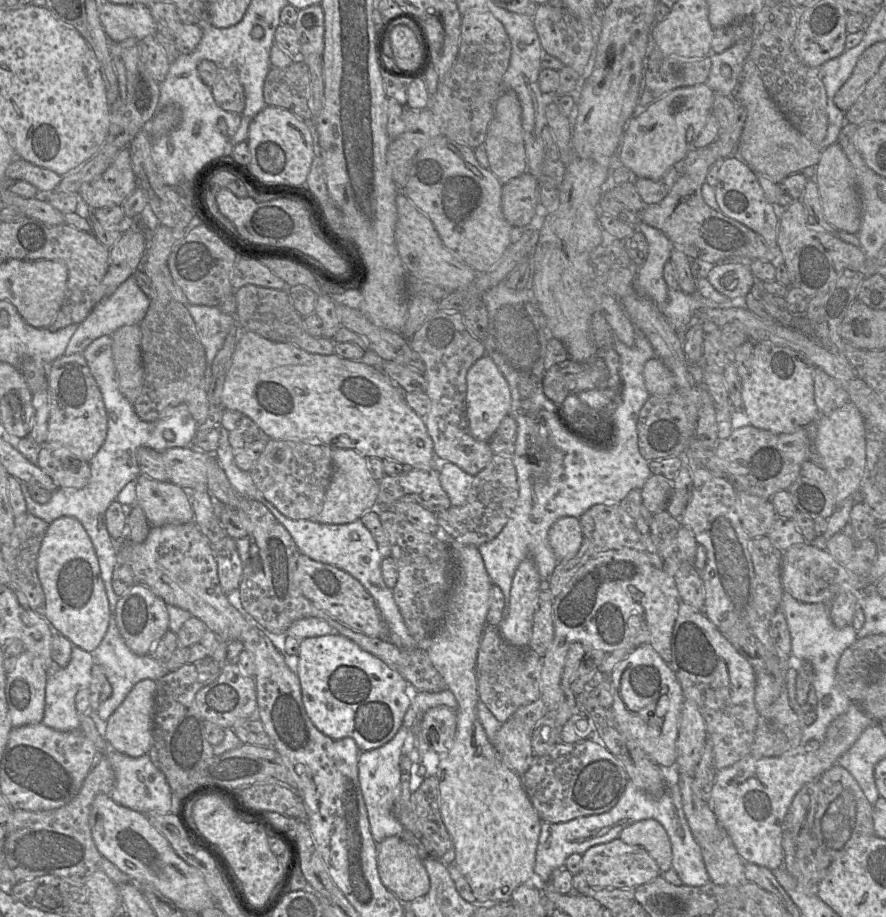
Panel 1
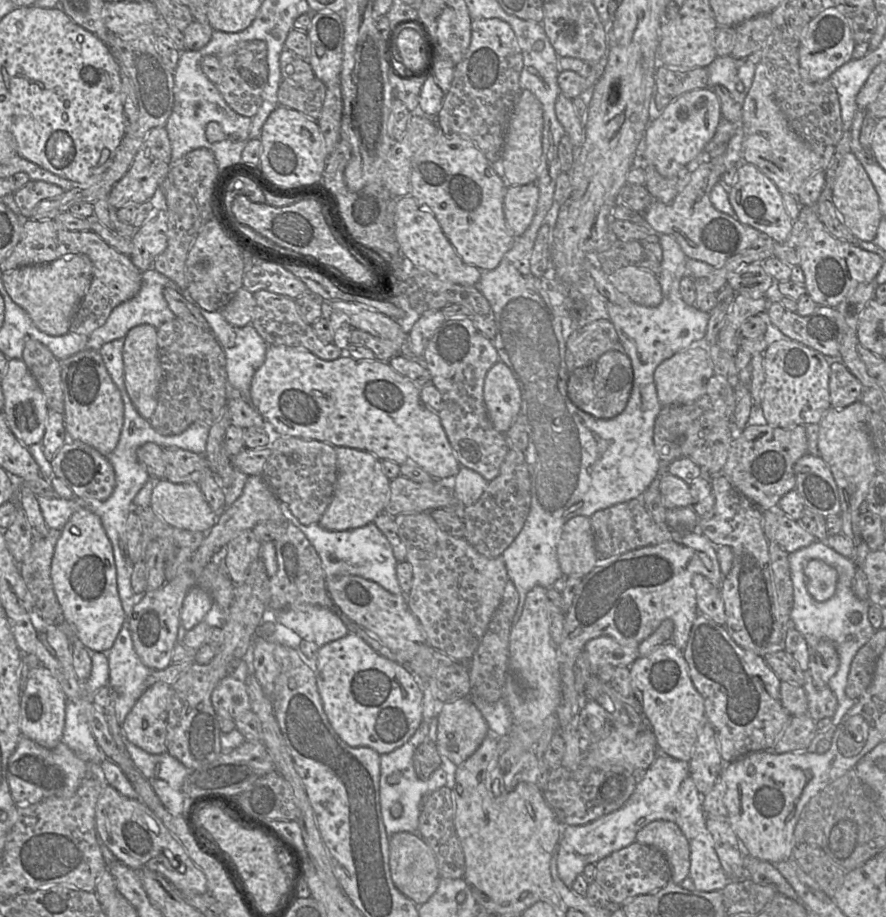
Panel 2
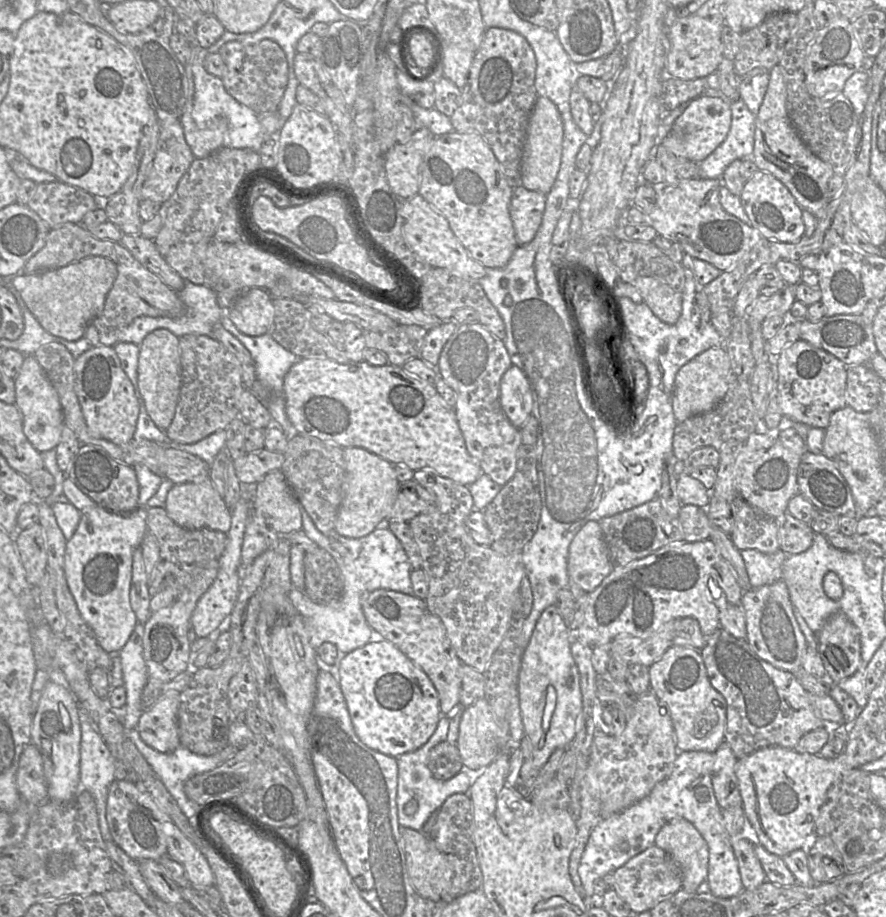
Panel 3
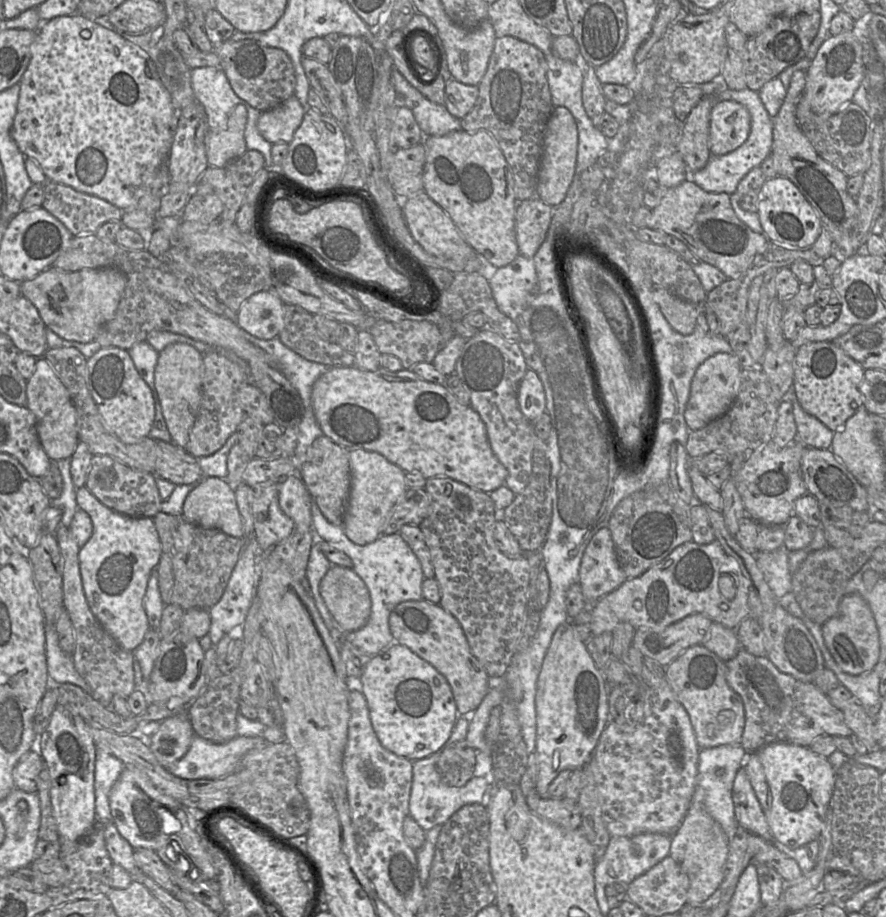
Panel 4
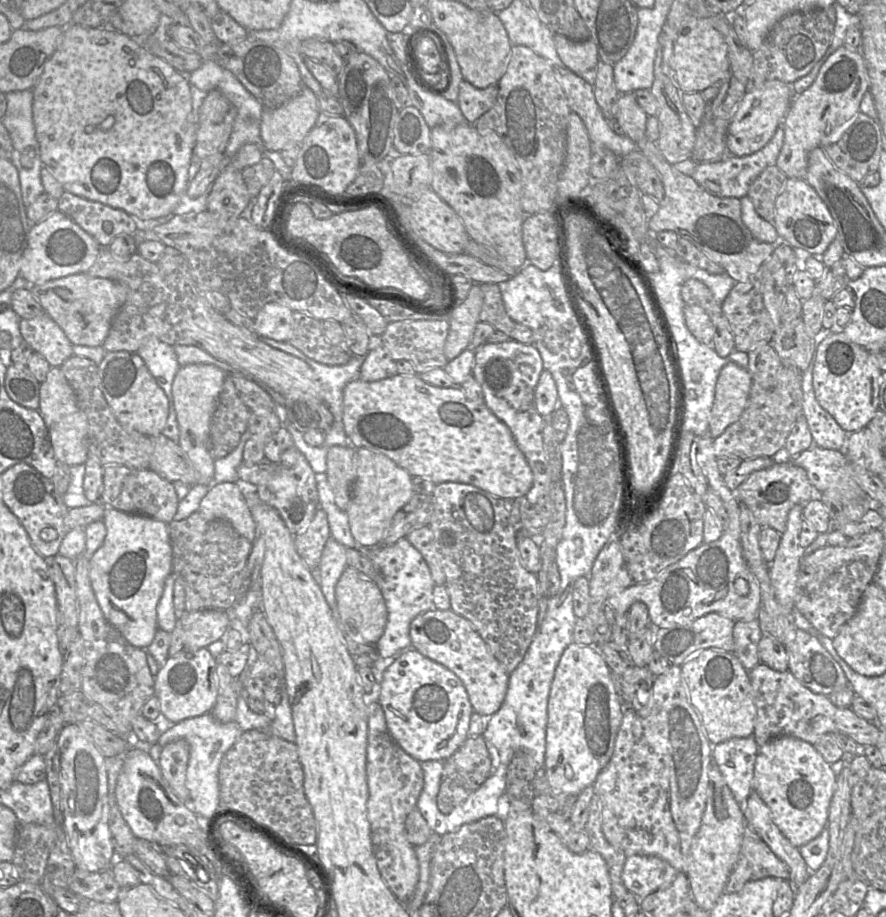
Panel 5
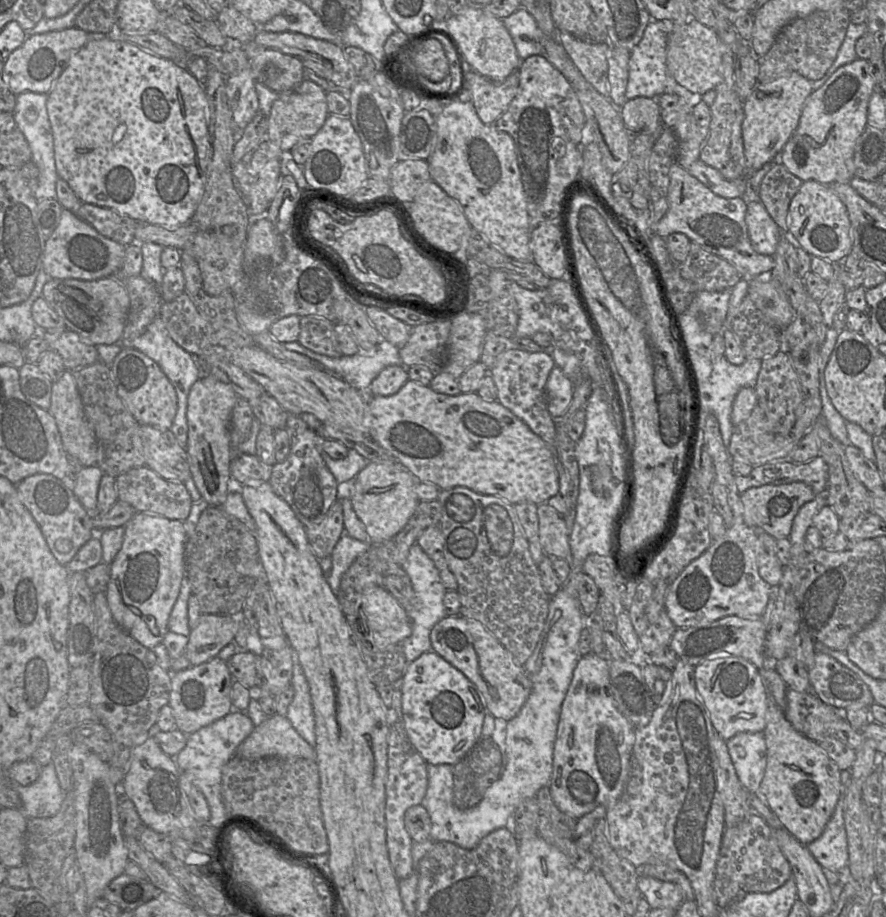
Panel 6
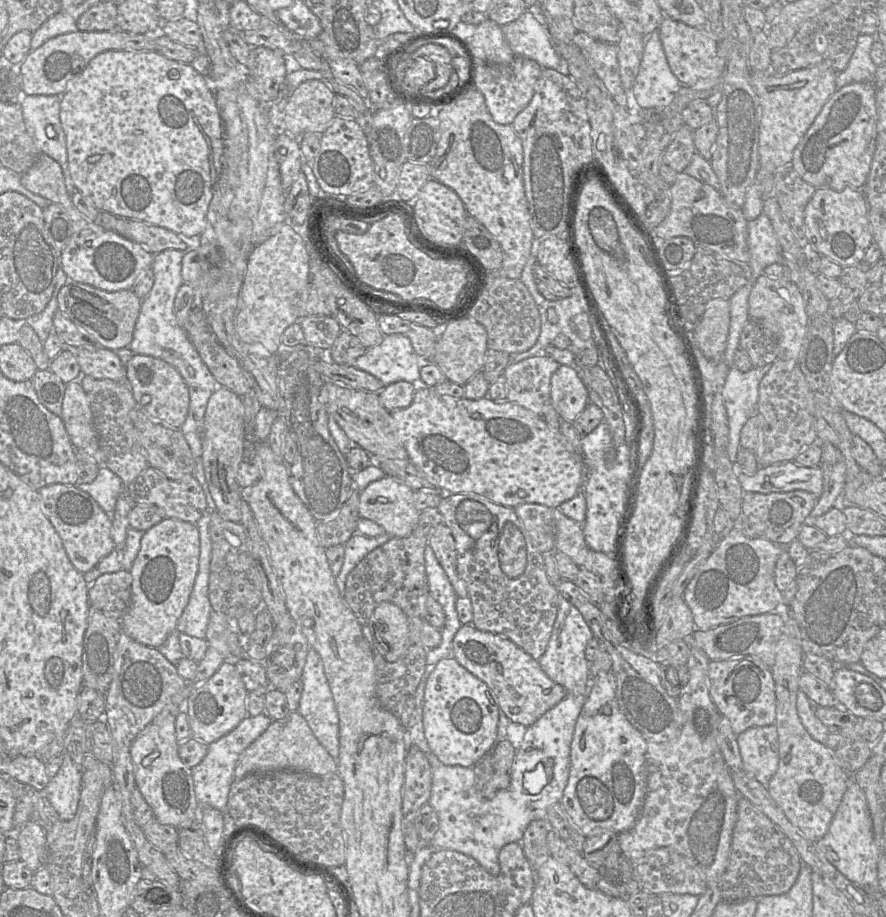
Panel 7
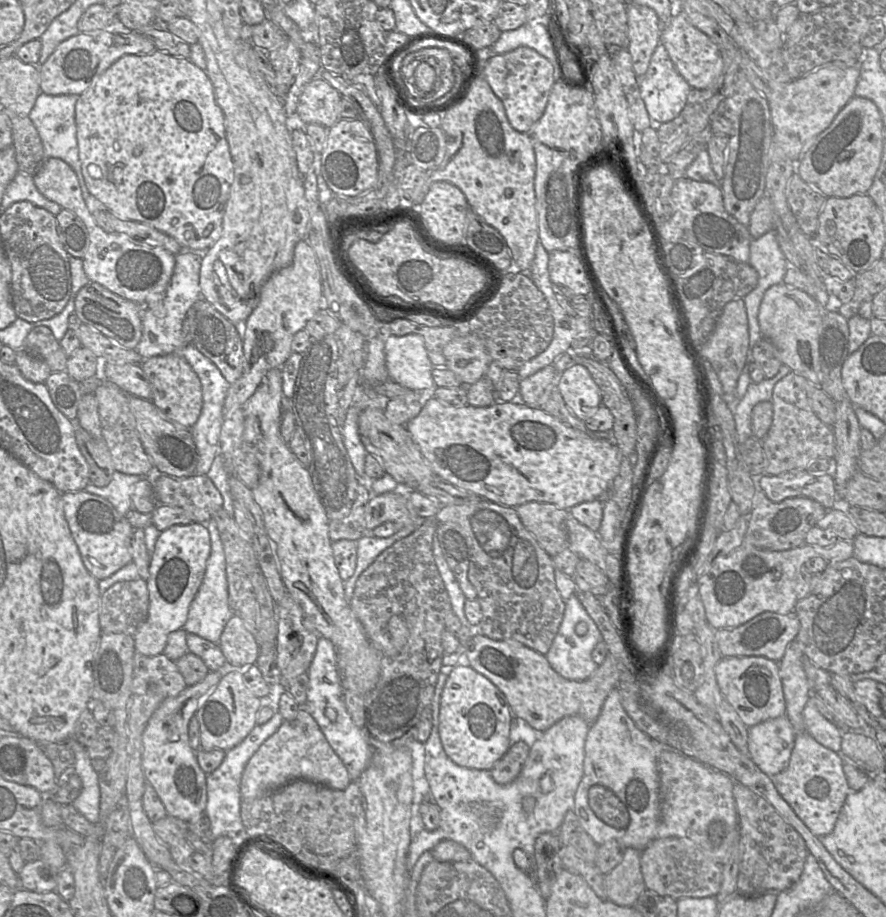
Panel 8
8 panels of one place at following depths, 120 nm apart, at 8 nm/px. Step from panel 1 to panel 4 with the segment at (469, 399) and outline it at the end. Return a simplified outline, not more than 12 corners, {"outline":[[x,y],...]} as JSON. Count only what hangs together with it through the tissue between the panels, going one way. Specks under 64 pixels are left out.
{"outline":[[527,370],[518,388],[520,411],[530,422],[545,412],[545,391]]}

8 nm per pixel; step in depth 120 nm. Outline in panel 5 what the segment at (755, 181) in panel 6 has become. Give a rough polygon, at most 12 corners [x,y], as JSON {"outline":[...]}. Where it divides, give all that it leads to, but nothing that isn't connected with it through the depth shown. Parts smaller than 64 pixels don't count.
{"outline":[[781,124],[747,156],[699,162],[692,177],[717,197],[745,197],[757,176],[776,163]]}

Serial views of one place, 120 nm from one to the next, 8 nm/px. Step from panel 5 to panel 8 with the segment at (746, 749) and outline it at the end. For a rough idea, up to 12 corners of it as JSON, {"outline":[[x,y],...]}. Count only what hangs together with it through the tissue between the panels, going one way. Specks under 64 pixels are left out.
{"outline":[[786,716],[748,730],[748,754],[770,777],[787,767],[795,732]]}

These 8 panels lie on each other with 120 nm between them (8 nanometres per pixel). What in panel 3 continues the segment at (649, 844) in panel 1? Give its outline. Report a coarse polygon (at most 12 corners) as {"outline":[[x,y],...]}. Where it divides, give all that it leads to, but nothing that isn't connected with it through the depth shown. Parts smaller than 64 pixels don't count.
{"outline":[[670,820],[654,846],[681,868],[682,889],[707,879],[709,851],[694,825]]}

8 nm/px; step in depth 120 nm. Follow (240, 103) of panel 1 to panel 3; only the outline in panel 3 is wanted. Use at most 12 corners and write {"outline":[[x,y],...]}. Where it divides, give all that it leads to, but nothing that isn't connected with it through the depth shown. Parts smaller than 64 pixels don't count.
{"outline":[[275,41],[218,53],[228,94],[258,116],[277,111],[288,62]]}

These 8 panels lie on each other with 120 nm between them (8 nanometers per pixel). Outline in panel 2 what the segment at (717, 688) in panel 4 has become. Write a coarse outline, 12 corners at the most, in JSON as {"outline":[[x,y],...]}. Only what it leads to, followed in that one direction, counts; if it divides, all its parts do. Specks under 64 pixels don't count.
{"outline":[[683,650],[629,667],[660,755],[688,762],[706,720]]}

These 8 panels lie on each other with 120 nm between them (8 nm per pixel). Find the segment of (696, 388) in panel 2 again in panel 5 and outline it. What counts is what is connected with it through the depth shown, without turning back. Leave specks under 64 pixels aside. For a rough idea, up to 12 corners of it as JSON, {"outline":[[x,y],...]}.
{"outline":[[729,362],[721,369],[709,418],[715,439],[736,422],[752,378]]}

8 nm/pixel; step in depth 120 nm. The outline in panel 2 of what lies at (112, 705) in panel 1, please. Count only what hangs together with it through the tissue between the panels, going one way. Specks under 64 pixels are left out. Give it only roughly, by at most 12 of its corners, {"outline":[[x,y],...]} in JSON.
{"outline":[[127,617],[106,656],[122,725],[152,672],[133,647]]}

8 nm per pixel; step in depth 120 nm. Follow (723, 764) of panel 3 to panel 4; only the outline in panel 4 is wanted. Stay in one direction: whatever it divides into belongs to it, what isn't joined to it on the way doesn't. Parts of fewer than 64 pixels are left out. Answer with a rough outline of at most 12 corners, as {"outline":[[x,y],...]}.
{"outline":[[744,768],[732,799],[738,824],[767,842],[770,827]]}

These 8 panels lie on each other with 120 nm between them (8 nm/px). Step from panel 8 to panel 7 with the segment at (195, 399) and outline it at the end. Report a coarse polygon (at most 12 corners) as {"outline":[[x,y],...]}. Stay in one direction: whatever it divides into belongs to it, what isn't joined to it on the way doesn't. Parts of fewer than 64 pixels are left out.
{"outline":[[134,354],[126,381],[137,407],[180,429],[189,390],[165,361]]}

